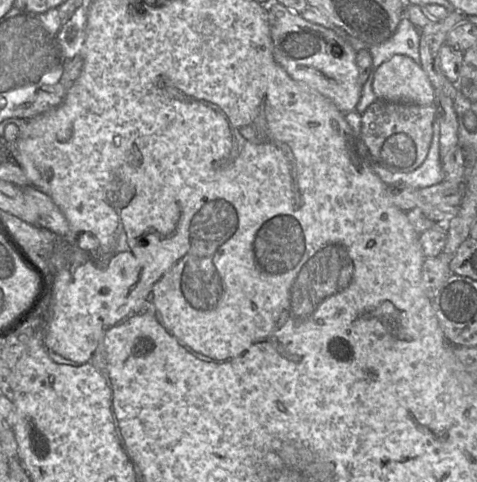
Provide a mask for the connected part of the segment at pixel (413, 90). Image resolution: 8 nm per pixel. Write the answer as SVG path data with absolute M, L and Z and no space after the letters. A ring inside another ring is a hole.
M395 55L378 66L372 76L377 100L430 105L436 103L435 90L419 62Z

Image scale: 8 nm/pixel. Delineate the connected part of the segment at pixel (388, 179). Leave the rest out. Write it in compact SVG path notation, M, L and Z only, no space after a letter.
M438 117L433 124L432 143L425 161L410 173L390 172L378 165L372 165L382 181L389 185L407 185L413 188L425 188L444 181L444 172L439 154L440 125Z

